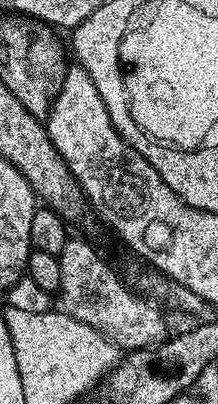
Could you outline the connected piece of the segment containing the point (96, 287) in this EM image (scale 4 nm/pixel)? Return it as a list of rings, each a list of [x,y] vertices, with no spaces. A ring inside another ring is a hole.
[[[68,237],[65,248],[57,255],[61,264],[61,284],[59,285],[57,298],[63,301],[62,313],[73,316],[73,320],[81,320],[81,324],[89,324],[97,328],[105,337],[119,347],[120,351],[130,352],[132,350],[149,350],[159,345],[168,337],[167,322],[163,314],[151,302],[138,298],[125,283],[119,279],[119,274],[101,258],[97,251],[83,238]]]

